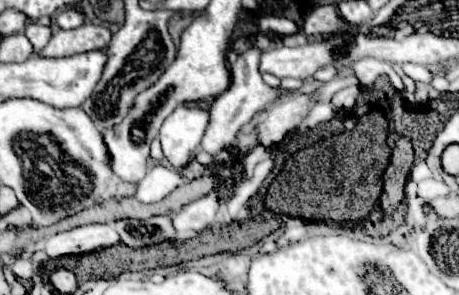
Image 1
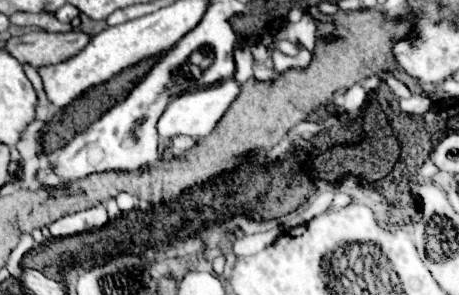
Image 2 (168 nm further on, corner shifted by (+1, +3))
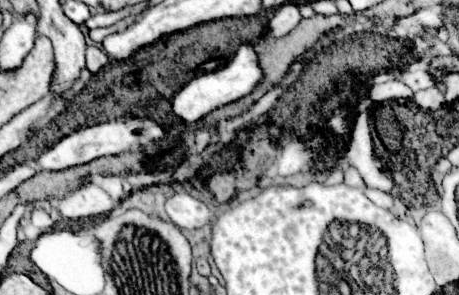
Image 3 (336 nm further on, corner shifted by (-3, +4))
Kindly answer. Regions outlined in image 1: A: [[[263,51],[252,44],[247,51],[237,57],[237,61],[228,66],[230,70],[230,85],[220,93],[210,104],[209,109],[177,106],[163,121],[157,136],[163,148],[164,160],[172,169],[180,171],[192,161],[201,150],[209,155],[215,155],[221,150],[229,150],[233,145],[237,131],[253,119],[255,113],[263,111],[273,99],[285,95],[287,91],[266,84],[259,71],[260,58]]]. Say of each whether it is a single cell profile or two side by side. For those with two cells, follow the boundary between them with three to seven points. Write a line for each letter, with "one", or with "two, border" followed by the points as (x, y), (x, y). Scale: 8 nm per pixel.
A: two, border (209, 109), (209, 120), (202, 134), (199, 150)

